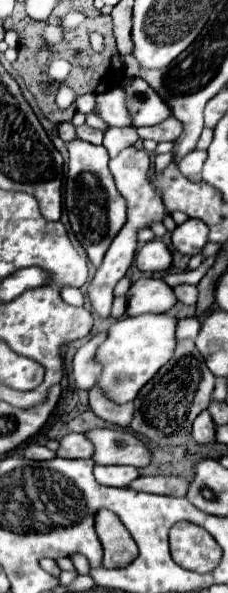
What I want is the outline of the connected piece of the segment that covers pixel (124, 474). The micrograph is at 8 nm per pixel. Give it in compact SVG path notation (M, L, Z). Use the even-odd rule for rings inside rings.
M95 467L95 479L99 485L109 487L127 487L133 479L137 479L139 473L135 467Z

